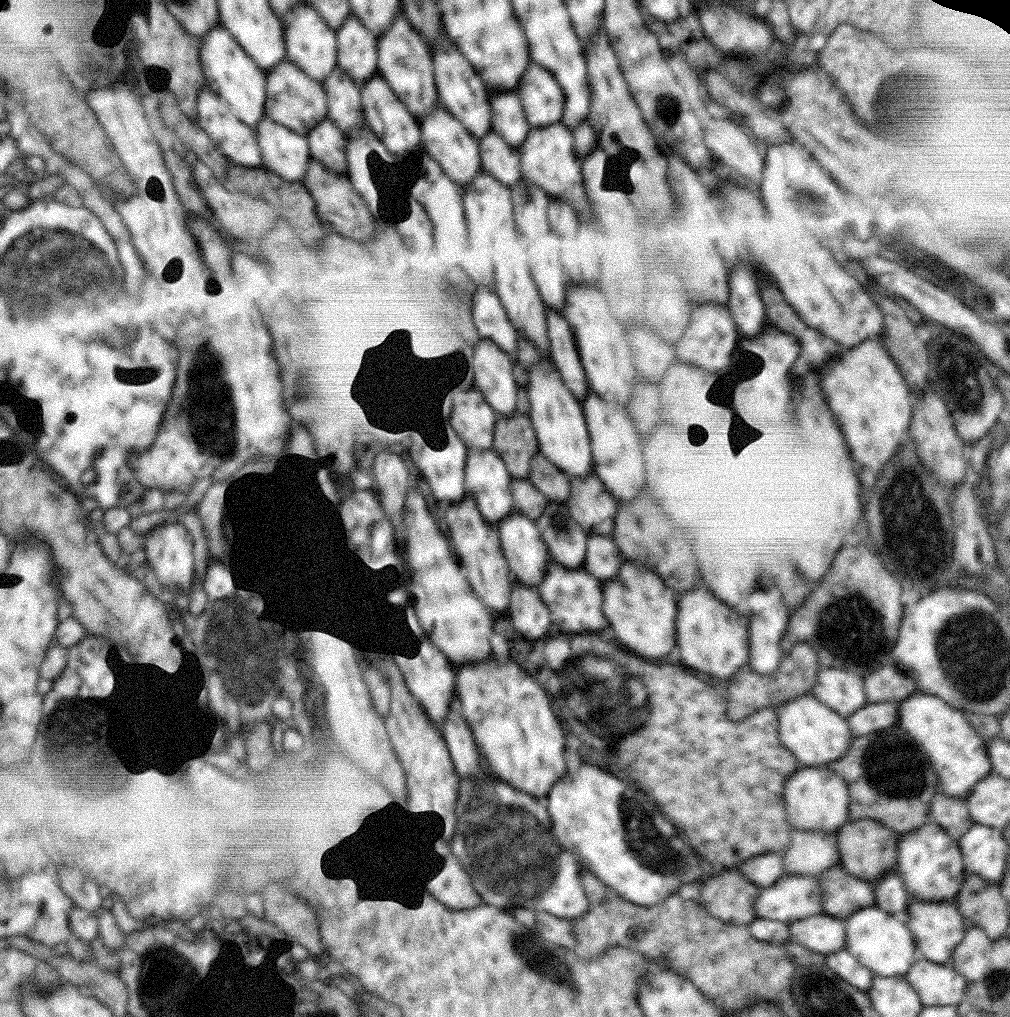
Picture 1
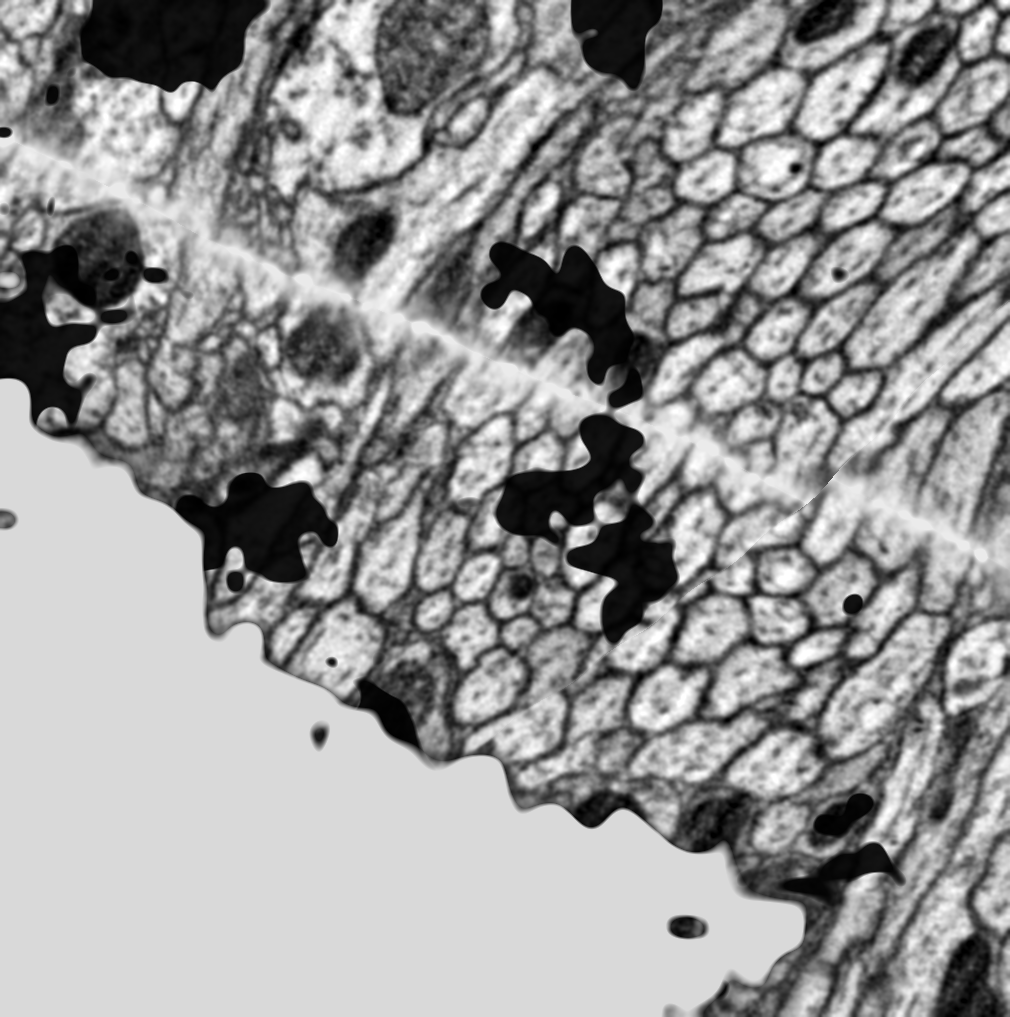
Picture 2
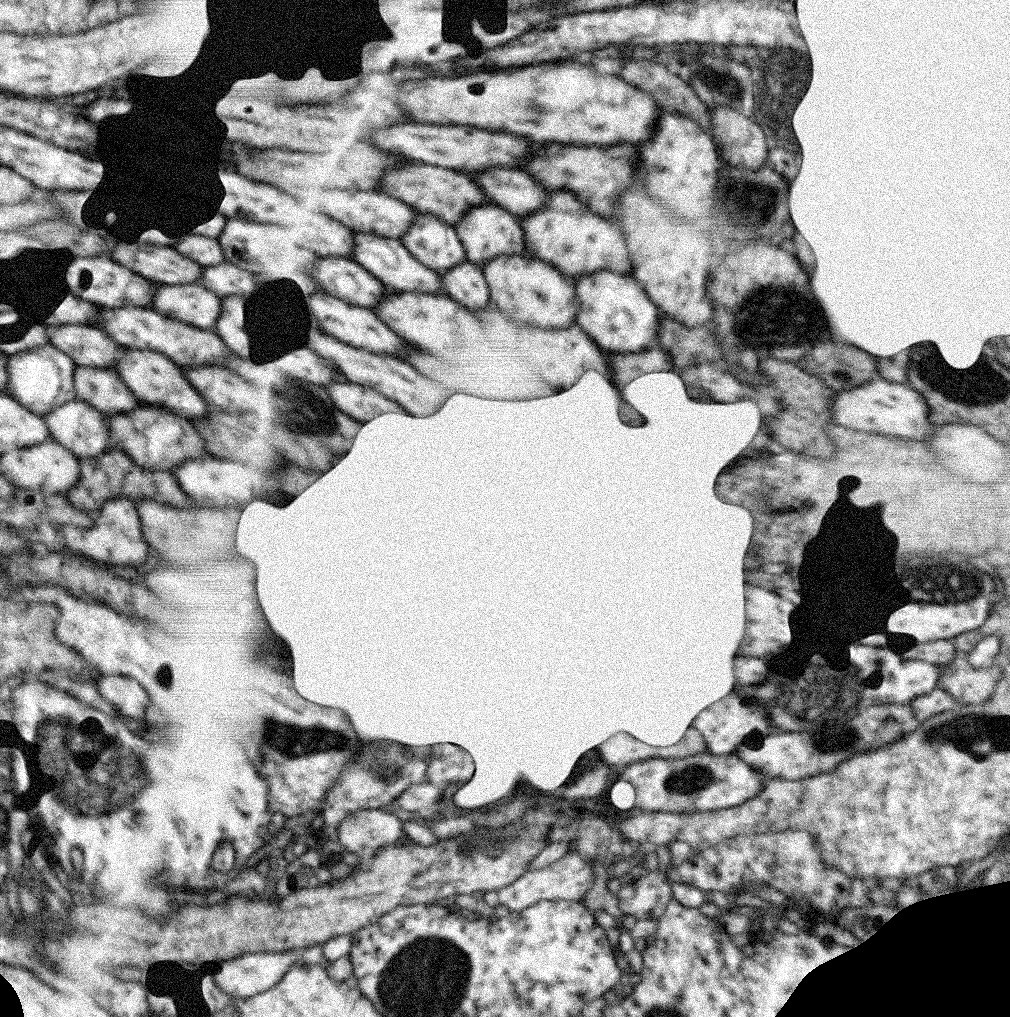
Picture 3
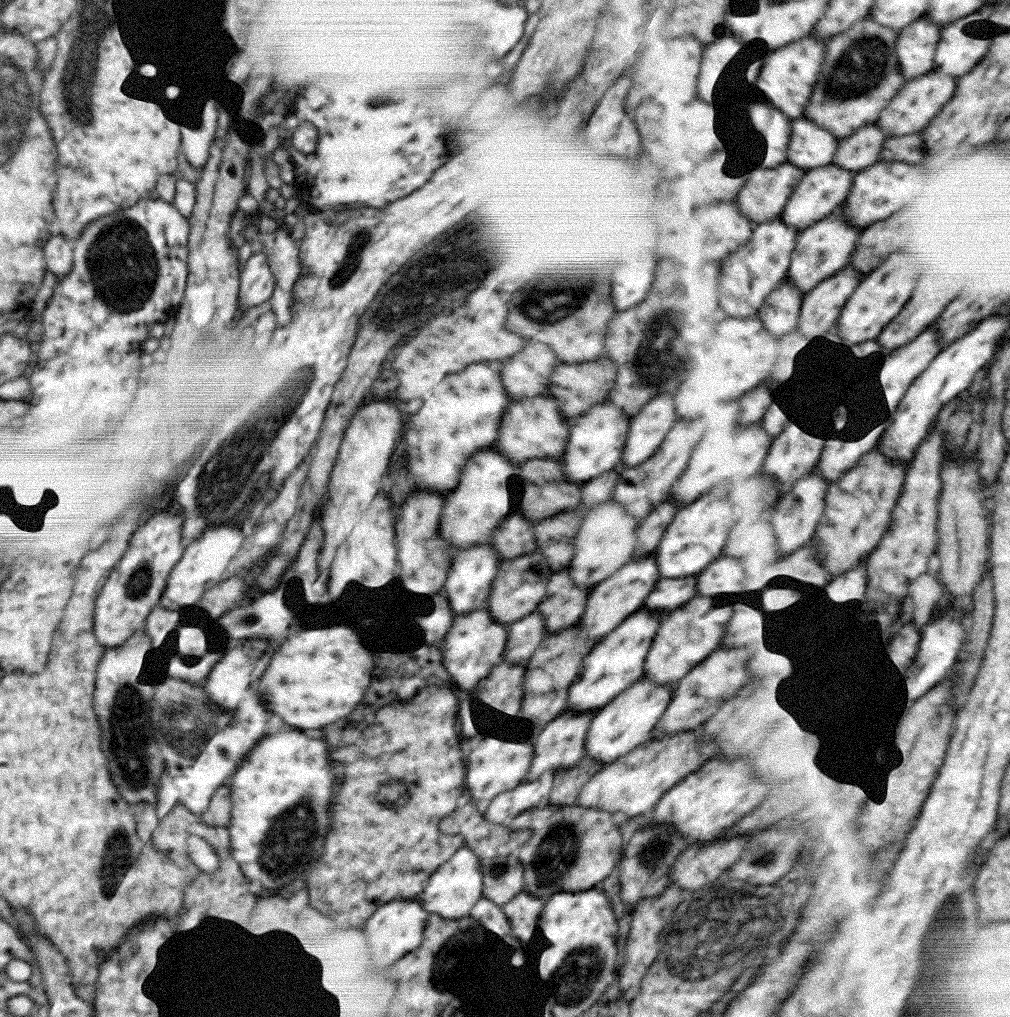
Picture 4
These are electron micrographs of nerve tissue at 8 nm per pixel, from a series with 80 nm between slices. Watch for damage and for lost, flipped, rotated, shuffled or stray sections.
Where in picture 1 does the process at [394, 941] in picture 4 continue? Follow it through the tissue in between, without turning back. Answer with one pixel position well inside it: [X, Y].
[816, 794]

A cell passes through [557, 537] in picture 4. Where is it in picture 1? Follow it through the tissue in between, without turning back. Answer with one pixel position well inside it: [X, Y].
[548, 479]

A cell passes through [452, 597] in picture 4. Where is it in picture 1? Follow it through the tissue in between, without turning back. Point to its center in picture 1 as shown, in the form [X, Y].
[522, 545]

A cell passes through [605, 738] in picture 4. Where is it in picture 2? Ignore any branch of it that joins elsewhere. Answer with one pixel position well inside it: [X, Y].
[671, 696]

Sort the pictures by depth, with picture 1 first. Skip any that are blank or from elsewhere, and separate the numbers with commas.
1, 2, 3, 4

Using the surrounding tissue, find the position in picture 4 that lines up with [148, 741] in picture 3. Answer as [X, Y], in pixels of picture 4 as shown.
[444, 127]

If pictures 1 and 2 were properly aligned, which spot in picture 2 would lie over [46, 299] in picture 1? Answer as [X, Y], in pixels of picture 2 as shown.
[416, 30]

